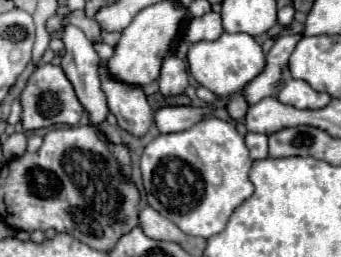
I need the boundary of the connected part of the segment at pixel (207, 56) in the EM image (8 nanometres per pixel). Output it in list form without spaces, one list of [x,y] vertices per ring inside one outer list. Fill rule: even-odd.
[[[223,33],[217,41],[193,43],[187,51],[187,61],[195,81],[221,99],[243,91],[243,87],[265,69],[265,53],[261,45],[247,33]]]

